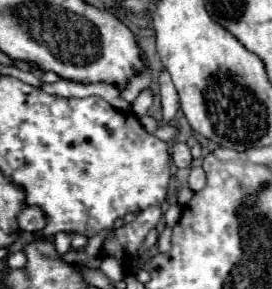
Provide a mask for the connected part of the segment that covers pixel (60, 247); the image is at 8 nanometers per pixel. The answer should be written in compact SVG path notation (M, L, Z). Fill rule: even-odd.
M57 234L57 236L53 238L53 246L55 246L55 250L63 256L65 252L69 252L69 246L71 246L71 234Z

